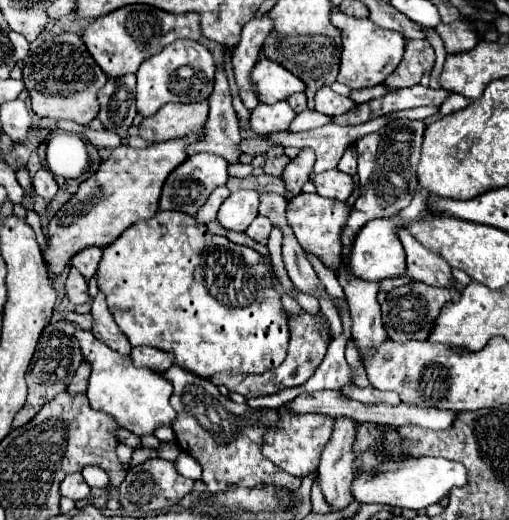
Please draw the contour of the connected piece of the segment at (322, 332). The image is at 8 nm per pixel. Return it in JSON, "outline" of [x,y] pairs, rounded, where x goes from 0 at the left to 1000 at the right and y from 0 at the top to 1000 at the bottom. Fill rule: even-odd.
{"outline":[[[589,600],[585,608],[570,608],[570,669],[566,669],[566,685],[562,692],[538,708],[527,712],[519,719],[424,719],[413,731],[420,738],[436,738],[448,750],[460,750],[475,762],[527,762],[527,758],[542,758],[554,746],[578,746],[578,742],[593,742],[601,738],[601,731],[617,719],[617,712],[629,704],[629,696],[640,685],[644,662],[652,654],[648,646],[648,623],[633,604],[609,604],[609,600]]]}

